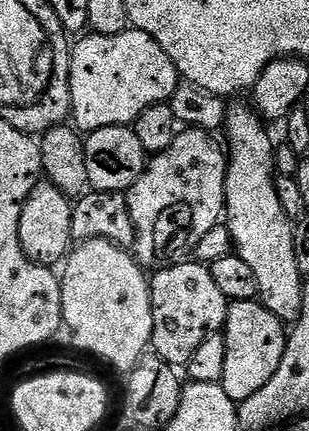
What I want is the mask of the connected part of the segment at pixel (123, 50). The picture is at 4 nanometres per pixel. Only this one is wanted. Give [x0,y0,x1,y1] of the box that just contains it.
[70,26,180,134]

